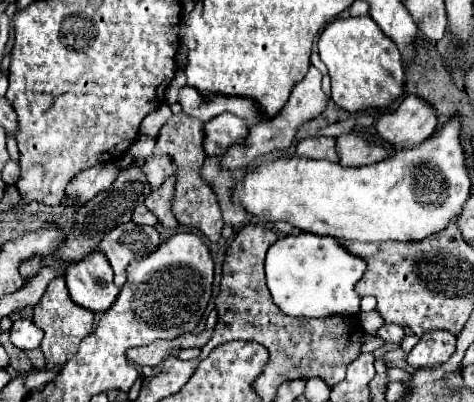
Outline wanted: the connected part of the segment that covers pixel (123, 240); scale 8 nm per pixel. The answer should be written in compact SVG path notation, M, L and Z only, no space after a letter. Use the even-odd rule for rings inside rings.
M125 223L109 231L97 245L97 251L101 251L111 263L115 271L115 285L123 287L127 279L127 265L137 257L153 253L159 243L161 237L153 227Z

